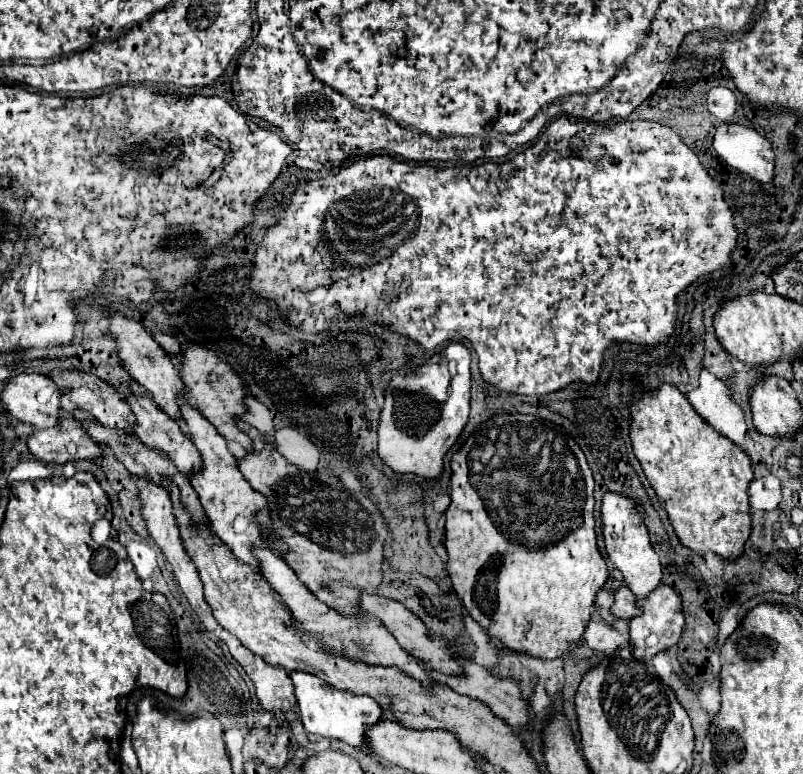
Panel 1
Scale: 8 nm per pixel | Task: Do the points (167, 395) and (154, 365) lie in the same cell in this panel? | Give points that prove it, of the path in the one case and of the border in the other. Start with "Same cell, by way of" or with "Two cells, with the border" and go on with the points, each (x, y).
Same cell, by way of (161, 380)

